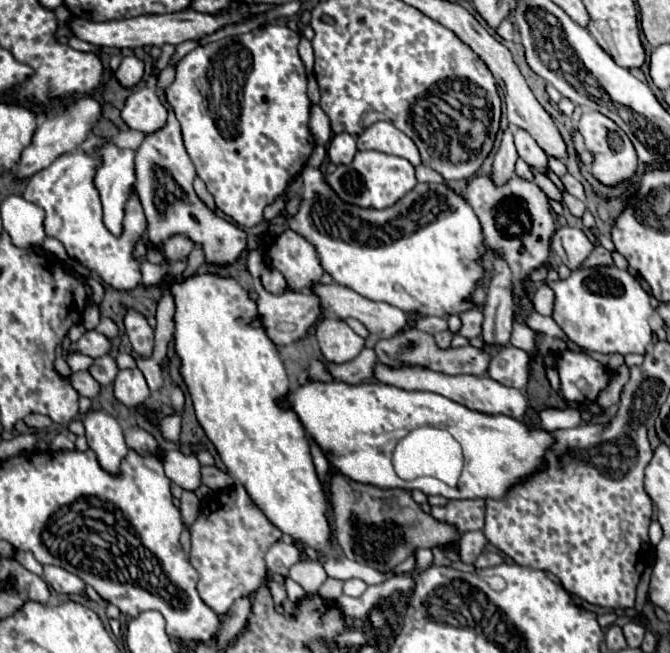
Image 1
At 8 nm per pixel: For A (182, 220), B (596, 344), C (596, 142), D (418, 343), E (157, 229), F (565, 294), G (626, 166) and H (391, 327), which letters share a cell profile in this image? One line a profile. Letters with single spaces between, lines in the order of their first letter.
A E
B F
C G
D
H

